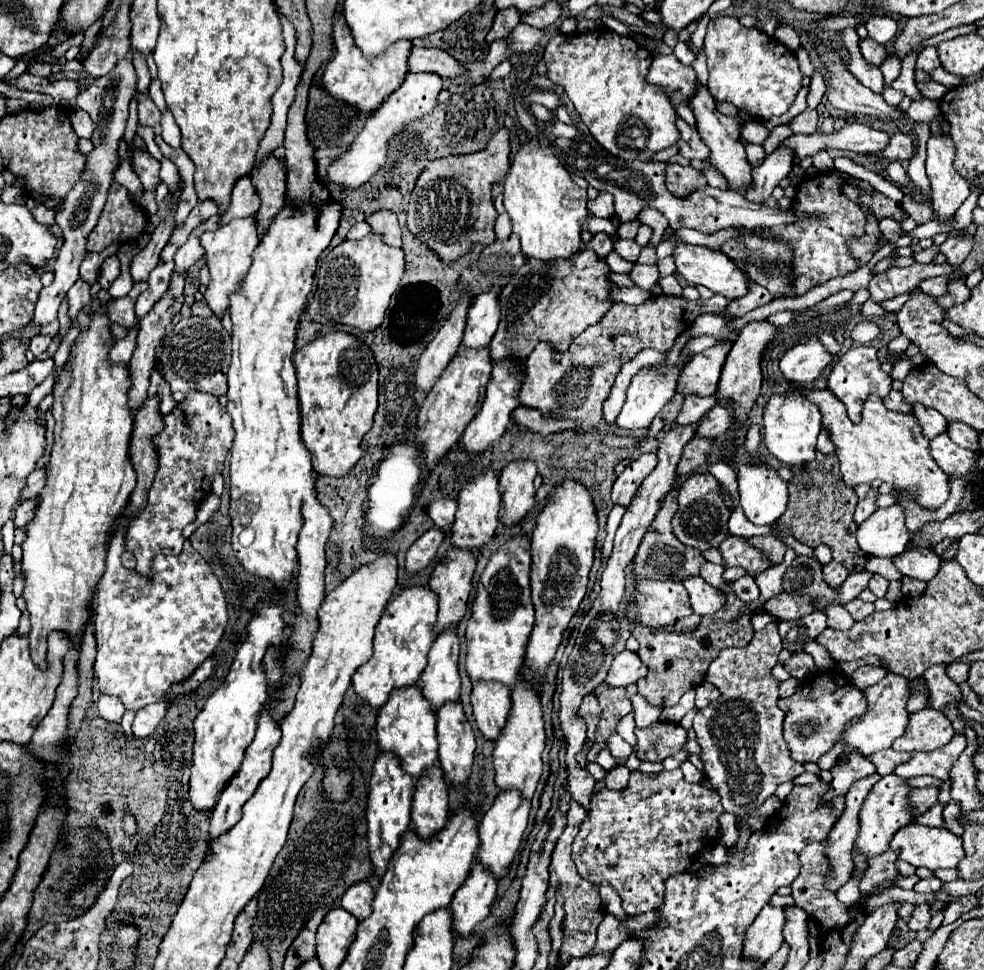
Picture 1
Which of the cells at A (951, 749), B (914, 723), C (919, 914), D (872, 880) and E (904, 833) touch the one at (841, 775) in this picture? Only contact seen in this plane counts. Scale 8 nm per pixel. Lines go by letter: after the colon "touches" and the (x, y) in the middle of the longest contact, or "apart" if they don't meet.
A: apart
B: apart
C: apart
D: apart
E: apart

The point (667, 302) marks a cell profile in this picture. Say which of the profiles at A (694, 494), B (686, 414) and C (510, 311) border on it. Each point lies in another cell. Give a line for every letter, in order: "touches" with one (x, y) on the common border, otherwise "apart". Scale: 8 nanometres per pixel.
A: apart
B: apart
C: touches (572, 341)

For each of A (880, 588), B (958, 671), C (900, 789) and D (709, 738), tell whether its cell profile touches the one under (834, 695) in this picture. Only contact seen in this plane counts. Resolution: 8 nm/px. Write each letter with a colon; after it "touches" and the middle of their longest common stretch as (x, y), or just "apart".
A: apart
B: apart
C: apart
D: touches (783, 736)

